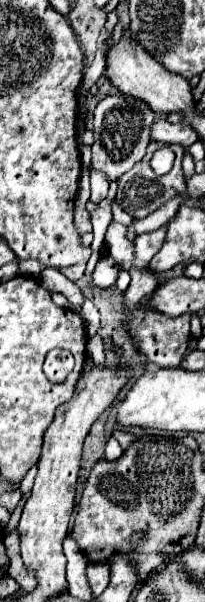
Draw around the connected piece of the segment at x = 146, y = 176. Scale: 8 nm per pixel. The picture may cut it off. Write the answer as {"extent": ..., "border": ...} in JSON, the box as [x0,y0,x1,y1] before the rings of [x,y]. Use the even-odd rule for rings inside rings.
{"extent":[116,141,186,219],"border":[[[150,141],[148,145],[148,151],[144,155],[144,159],[140,163],[134,165],[134,169],[130,169],[128,173],[124,173],[120,179],[118,179],[118,193],[116,193],[116,201],[118,205],[132,217],[136,219],[142,219],[146,215],[150,215],[152,211],[156,211],[160,205],[164,205],[168,199],[172,199],[174,195],[182,193],[186,189],[184,185],[184,175],[182,175],[182,157],[184,157],[184,147],[180,145],[172,145],[172,151],[176,153],[176,161],[174,161],[174,167],[170,173],[162,175],[162,177],[156,177],[154,171],[150,169],[150,157],[152,157],[152,149],[160,149],[164,147],[162,143],[156,143],[156,141]]]}

